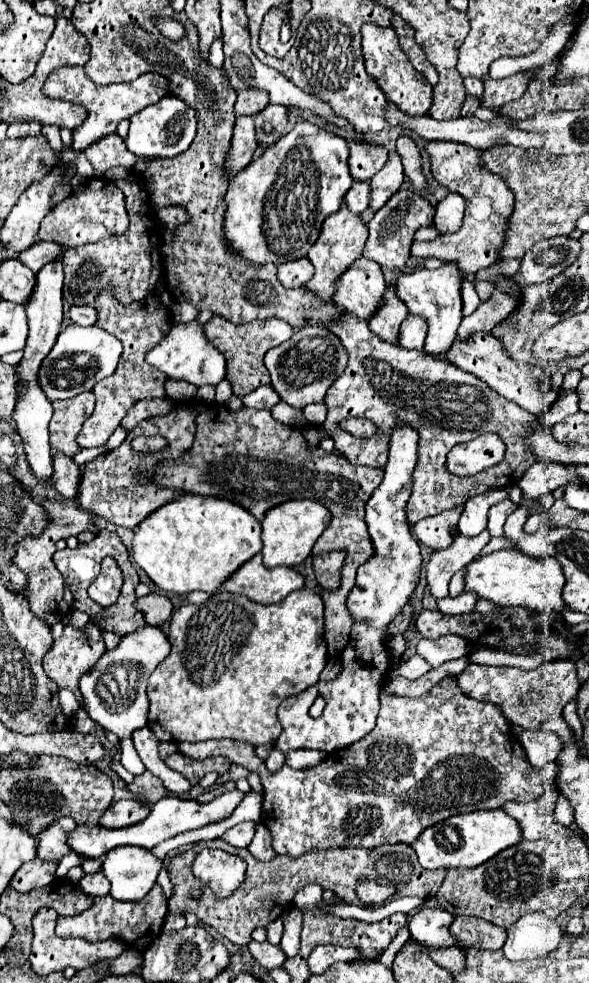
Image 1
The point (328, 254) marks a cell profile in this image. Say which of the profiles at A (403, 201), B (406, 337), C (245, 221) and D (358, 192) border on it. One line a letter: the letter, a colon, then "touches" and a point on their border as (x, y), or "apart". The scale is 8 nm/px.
A: touches (366, 240)
B: apart
C: touches (321, 227)
D: touches (351, 210)

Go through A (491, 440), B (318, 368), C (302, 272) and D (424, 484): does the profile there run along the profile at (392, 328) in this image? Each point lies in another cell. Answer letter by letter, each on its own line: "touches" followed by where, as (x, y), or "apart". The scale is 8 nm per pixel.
A: apart
B: apart
C: apart
D: touches (377, 335)

